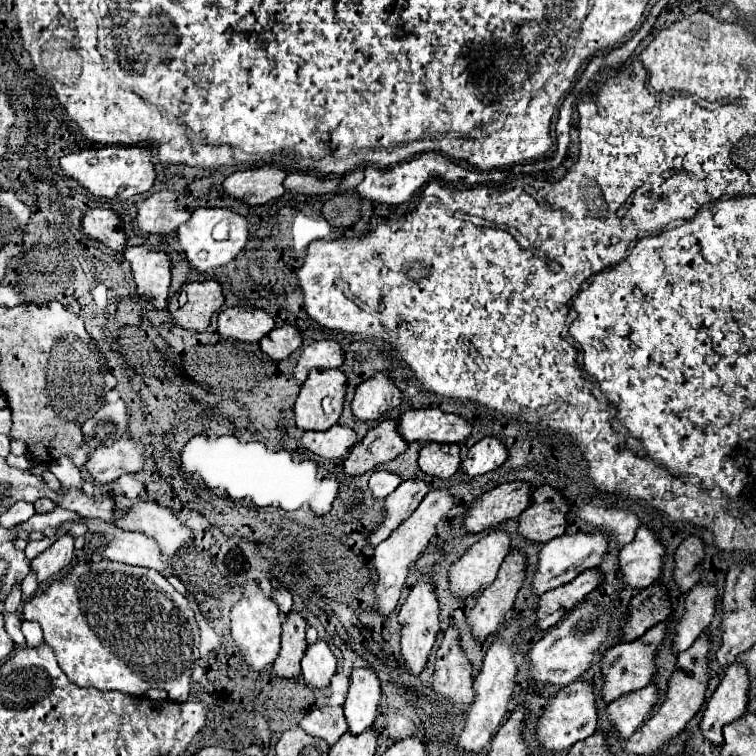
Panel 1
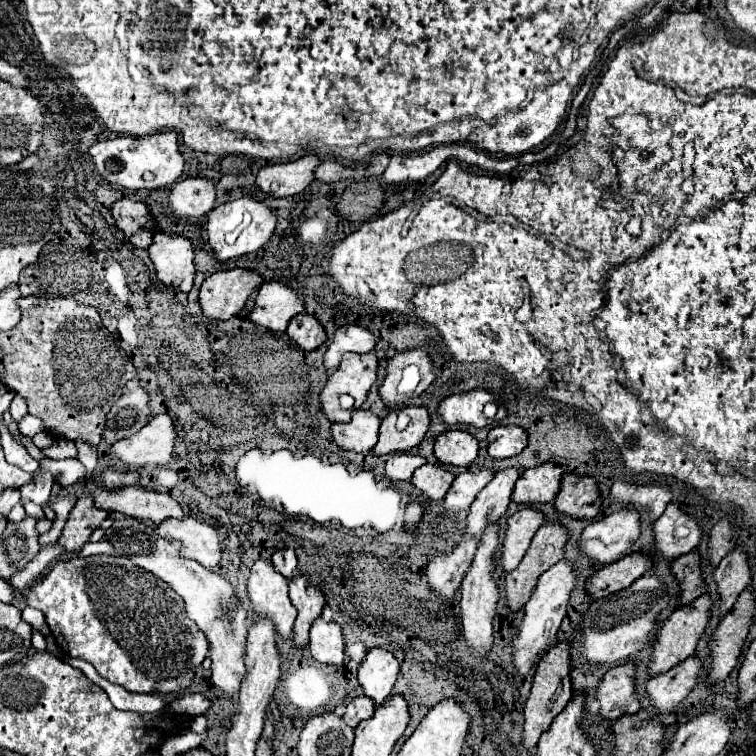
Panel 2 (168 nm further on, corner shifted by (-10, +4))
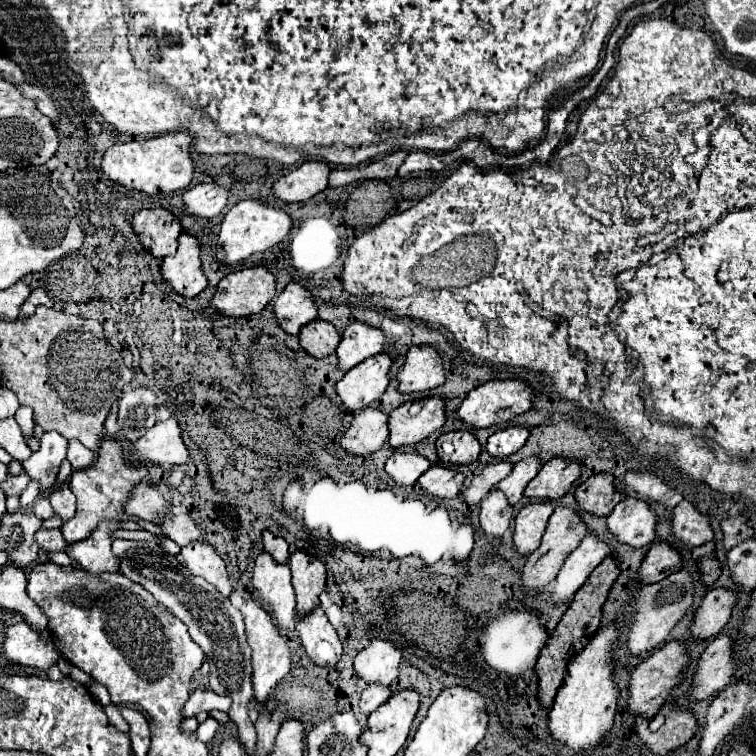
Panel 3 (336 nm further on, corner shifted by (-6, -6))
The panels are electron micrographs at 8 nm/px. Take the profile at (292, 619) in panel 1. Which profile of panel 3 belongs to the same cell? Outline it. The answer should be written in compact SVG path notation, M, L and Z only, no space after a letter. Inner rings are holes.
M301 550L291 552L289 566L293 572L293 588L297 592L297 612L307 614L319 604L317 596L325 588L325 566L321 560Z

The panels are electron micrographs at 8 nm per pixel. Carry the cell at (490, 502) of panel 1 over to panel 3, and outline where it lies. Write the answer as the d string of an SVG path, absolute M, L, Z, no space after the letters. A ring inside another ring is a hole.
M551 458L543 464L537 478L525 488L525 496L533 500L555 500L565 496L573 482L581 476L581 462L569 458Z

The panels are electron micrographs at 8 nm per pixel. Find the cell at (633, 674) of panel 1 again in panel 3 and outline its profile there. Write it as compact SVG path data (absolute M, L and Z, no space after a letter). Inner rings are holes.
M731 588L709 590L695 614L695 622L691 626L693 636L699 638L717 636L723 630L723 626L729 622L731 612L737 606L737 600L739 598Z

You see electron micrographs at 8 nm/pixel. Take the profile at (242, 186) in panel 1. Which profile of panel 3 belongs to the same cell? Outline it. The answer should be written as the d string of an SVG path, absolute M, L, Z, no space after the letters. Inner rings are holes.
M309 160L291 174L279 178L273 190L283 202L305 202L329 186L329 172L329 164Z

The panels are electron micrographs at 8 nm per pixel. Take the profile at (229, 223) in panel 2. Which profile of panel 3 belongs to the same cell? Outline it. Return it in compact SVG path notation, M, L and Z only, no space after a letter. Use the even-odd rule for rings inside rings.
M243 200L243 202L235 204L227 212L227 216L221 224L221 232L219 232L219 244L223 246L225 262L233 264L233 262L249 258L255 252L269 250L271 246L279 244L291 232L293 224L295 224L293 218L281 208L273 208L273 206L267 206L257 200Z

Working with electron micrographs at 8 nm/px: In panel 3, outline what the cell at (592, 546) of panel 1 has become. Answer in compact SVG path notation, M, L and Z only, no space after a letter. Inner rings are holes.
M625 498L607 518L609 532L623 544L641 548L655 540L657 514L645 500Z

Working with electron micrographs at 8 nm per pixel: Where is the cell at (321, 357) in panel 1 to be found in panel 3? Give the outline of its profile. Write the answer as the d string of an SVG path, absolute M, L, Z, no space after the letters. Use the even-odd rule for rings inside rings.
M363 322L349 324L337 348L339 370L351 370L365 358L379 354L383 350L383 344L385 344L385 334L379 328L367 326Z

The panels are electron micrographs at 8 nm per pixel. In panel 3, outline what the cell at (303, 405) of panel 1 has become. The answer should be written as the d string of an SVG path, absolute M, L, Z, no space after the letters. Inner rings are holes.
M385 352L365 358L361 364L351 368L335 386L343 406L347 410L361 410L377 400L387 390L389 368L391 358Z

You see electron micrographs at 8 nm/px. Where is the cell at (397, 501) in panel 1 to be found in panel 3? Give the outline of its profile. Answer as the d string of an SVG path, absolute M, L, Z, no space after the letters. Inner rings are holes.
M441 464L431 466L425 474L419 478L419 486L427 492L431 492L437 498L455 498L465 482L465 474L445 468Z

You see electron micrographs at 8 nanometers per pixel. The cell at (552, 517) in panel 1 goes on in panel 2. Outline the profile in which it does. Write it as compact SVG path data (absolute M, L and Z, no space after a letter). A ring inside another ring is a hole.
M563 474L561 490L555 498L555 512L569 518L591 520L601 508L597 482L575 474Z

